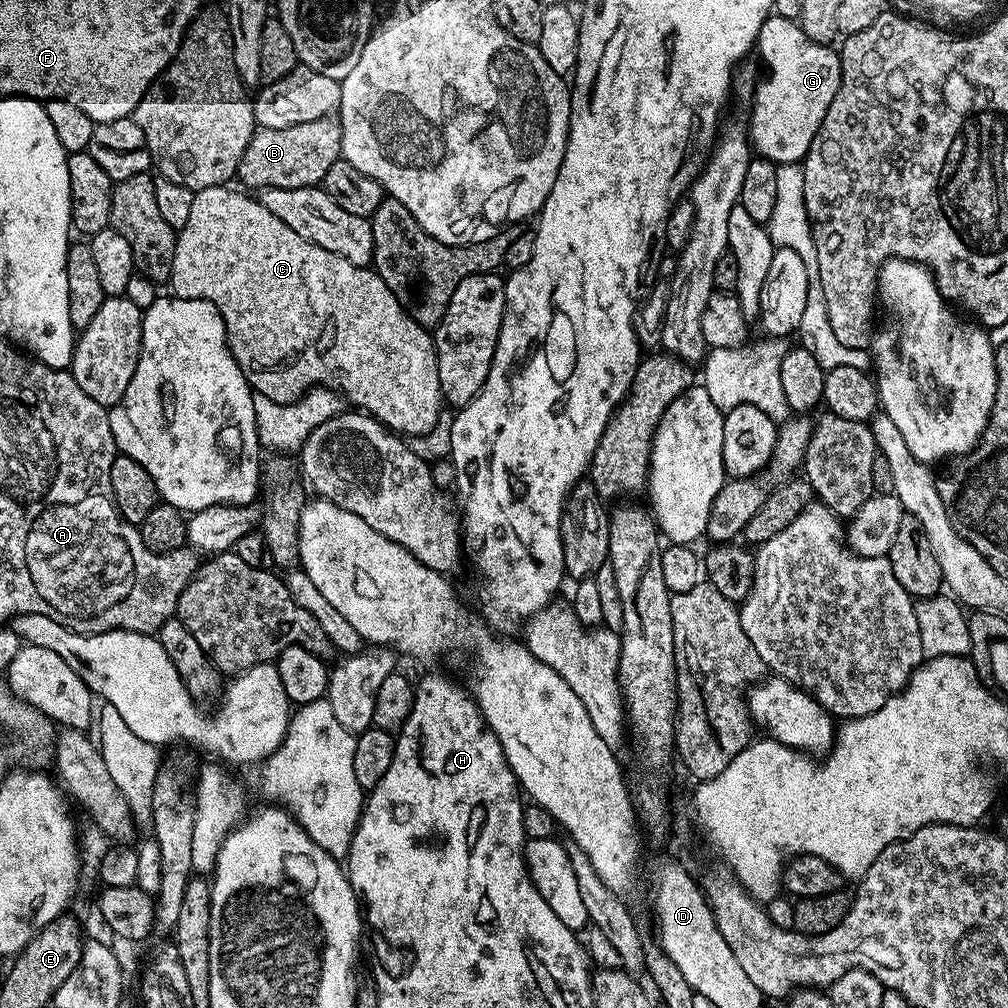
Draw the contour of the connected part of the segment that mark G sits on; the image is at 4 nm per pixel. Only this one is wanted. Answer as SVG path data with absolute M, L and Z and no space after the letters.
M775 14L768 16L766 18L766 22L762 22L762 30L758 34L758 38L756 39L756 43L755 43L755 47L758 49L758 52L759 52L759 48L760 48L760 60L761 61L759 60L759 63L762 65L762 68L763 68L762 63L764 63L764 68L766 71L768 71L768 77L766 77L765 80L763 77L763 79L761 79L759 81L759 83L757 83L757 85L756 85L756 95L753 96L750 101L750 107L752 107L752 117L750 117L748 120L748 128L746 127L746 135L750 141L751 147L754 149L755 155L757 157L760 157L760 158L763 158L766 160L770 160L775 165L799 164L799 163L801 163L801 161L803 161L804 157L808 155L810 146L812 145L812 143L814 142L814 138L818 134L818 126L822 126L822 118L826 118L826 110L830 110L830 102L834 102L834 94L838 94L838 86L840 85L840 54L839 54L839 51L837 51L837 49L835 47L832 47L832 46L829 46L826 44L815 44L814 41L806 38L806 34L804 33L804 31L802 31L800 29L800 25L799 25L799 23L797 23L797 21L787 20L786 18L782 18L781 16L777 16Z

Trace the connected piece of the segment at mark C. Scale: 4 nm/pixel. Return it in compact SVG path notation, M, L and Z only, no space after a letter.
M221 186L202 188L196 192L194 206L190 210L190 219L186 221L184 228L179 229L176 238L174 266L170 281L171 291L182 298L209 300L214 302L214 306L218 306L226 326L228 348L234 354L238 366L247 376L248 383L253 389L273 399L274 402L289 404L299 400L313 386L323 386L335 389L349 405L376 417L385 428L392 429L401 437L426 436L428 431L434 430L442 412L442 397L438 382L438 362L433 333L408 316L408 311L400 305L398 298L390 290L390 286L386 286L386 282L382 282L382 278L371 267L352 265L346 258L331 253L330 250L324 250L312 241L307 241L306 238L302 238L286 226L286 223L282 222L277 215L272 214L266 206L260 204L255 195L244 190L239 191L235 192L232 186Z

